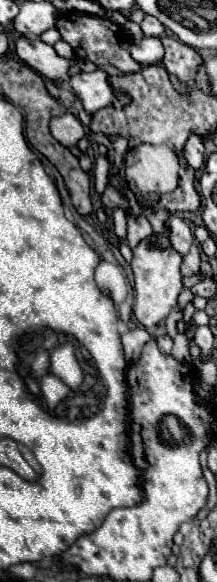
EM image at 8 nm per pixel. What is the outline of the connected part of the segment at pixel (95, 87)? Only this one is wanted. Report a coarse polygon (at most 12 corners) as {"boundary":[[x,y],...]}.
{"boundary":[[102,69],[70,75],[68,83],[88,115],[130,101],[112,91]]}

